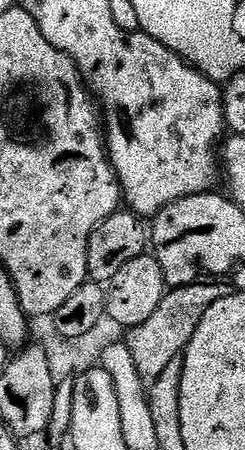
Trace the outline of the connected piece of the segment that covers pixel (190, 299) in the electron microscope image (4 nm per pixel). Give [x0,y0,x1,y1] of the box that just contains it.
[126,281,229,385]

